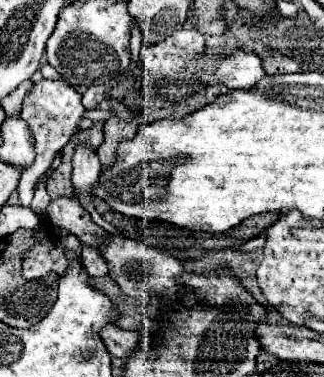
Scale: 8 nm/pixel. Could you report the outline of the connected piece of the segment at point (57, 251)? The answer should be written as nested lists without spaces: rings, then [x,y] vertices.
[[[42,241],[36,243],[26,255],[22,263],[24,279],[40,279],[50,271],[64,275],[68,267],[68,259],[64,257],[62,241]]]

